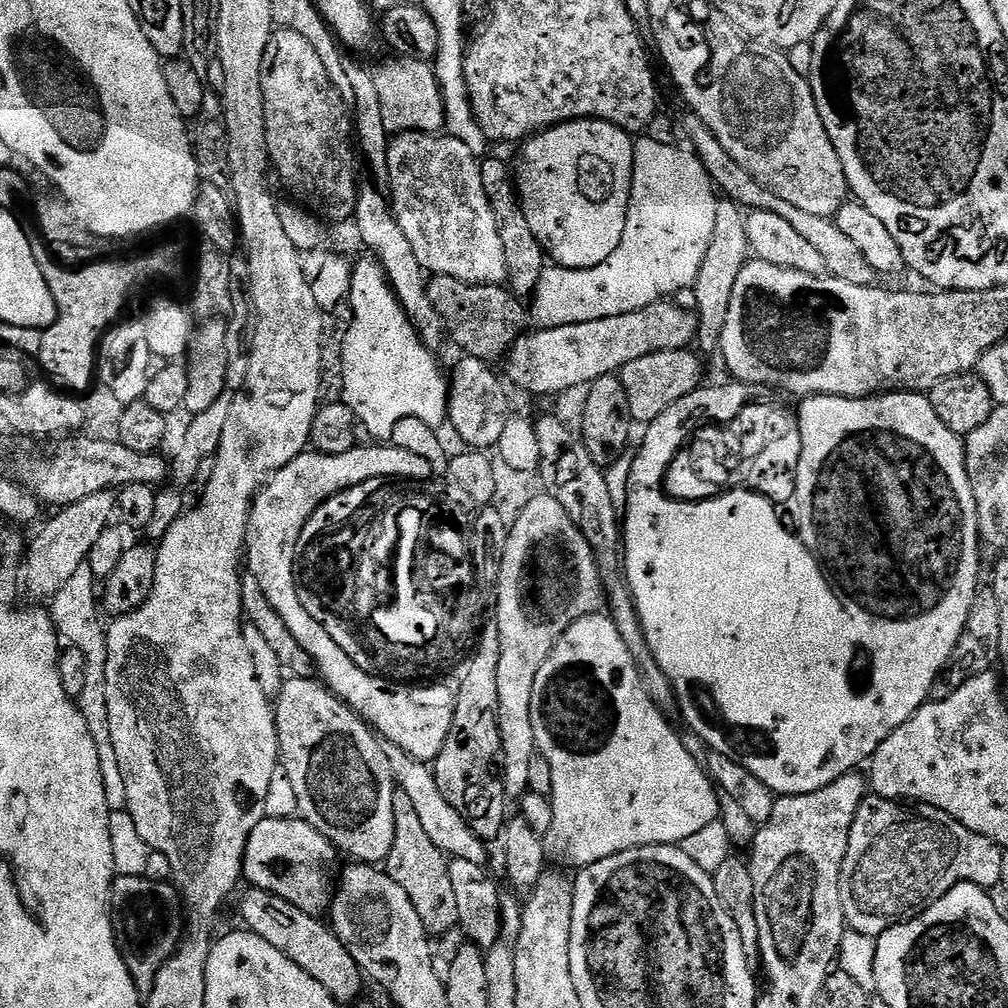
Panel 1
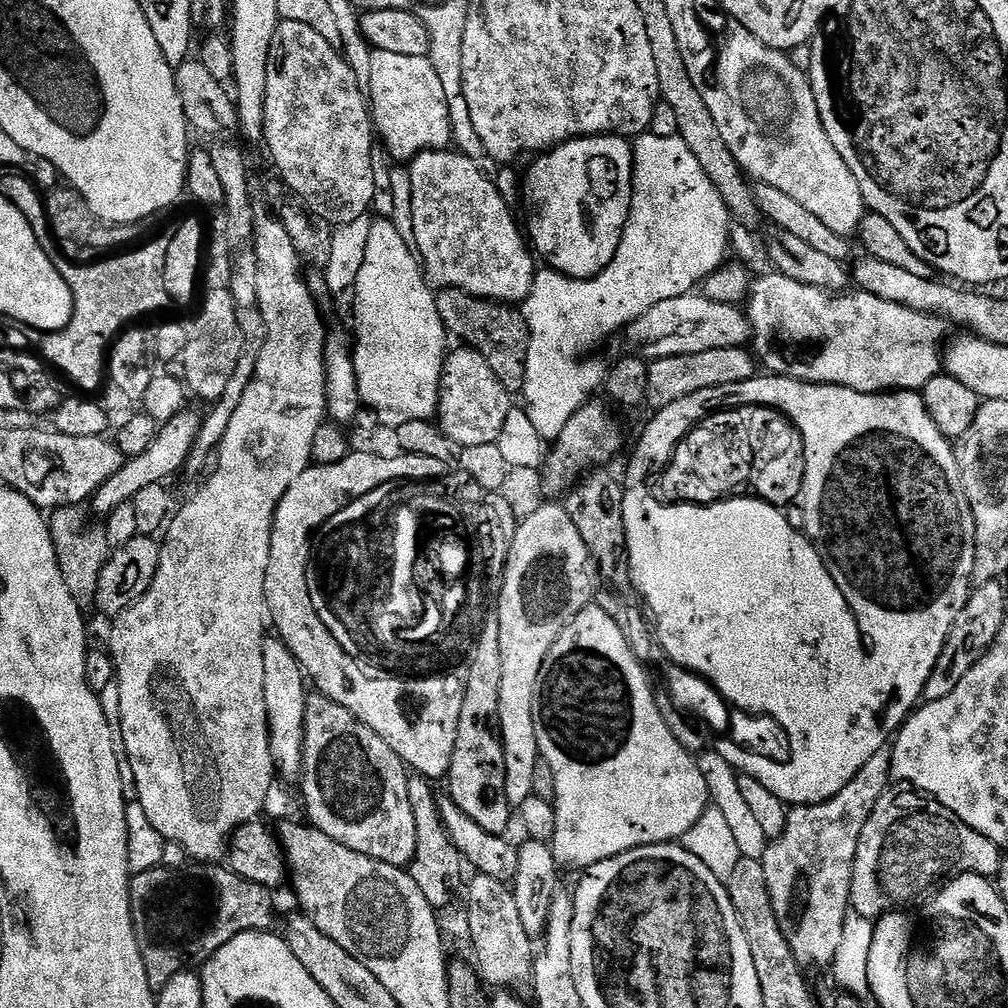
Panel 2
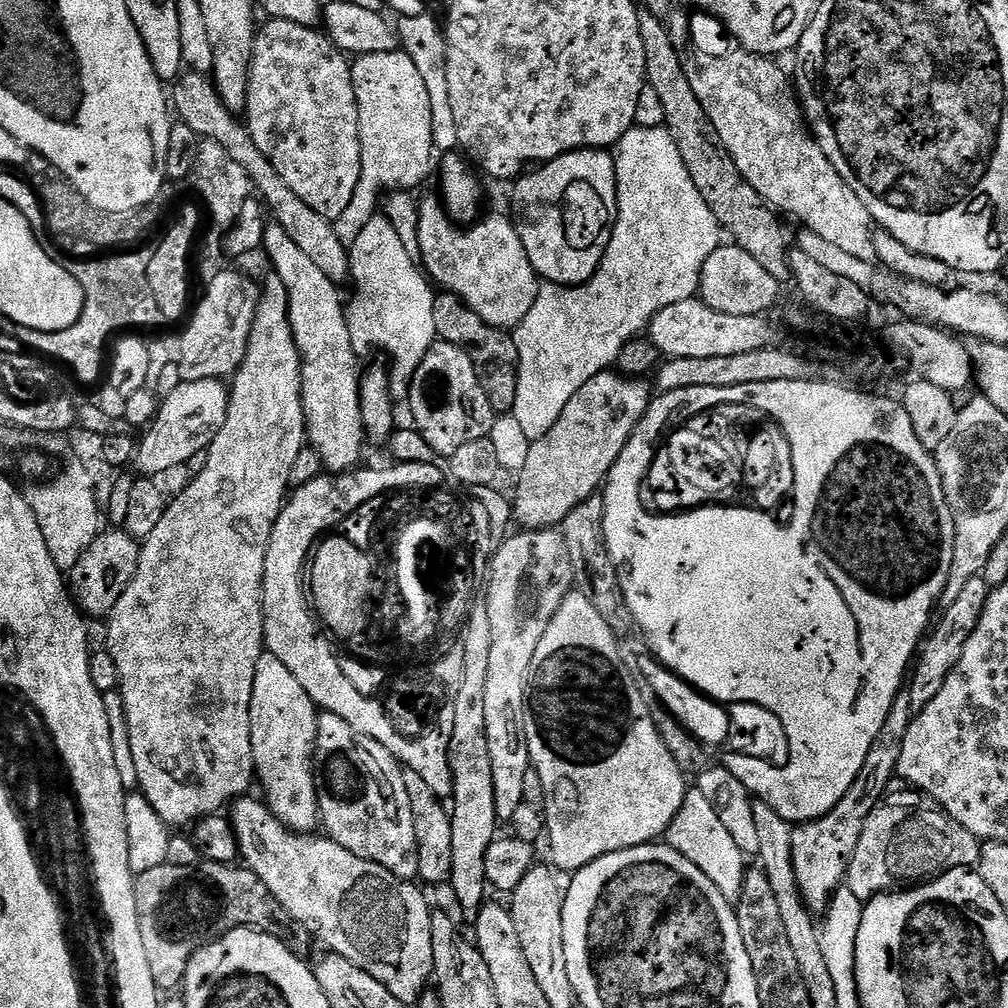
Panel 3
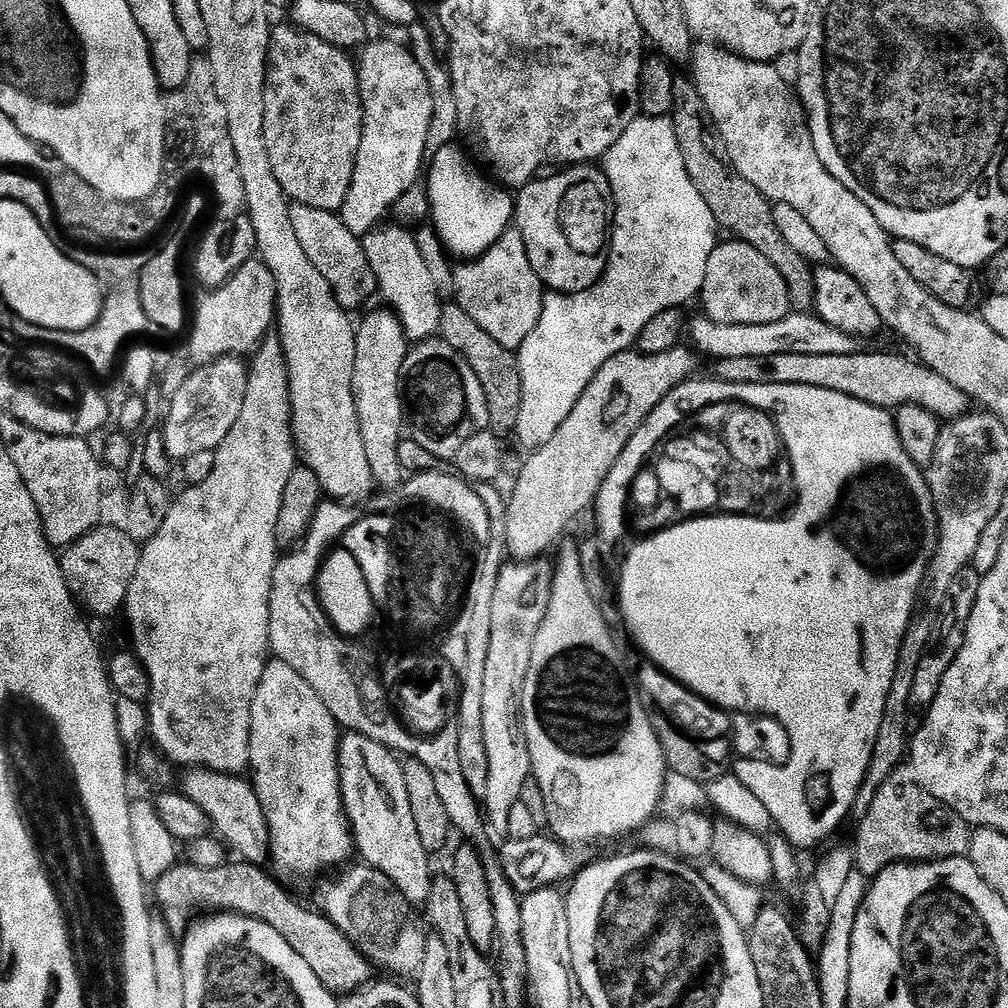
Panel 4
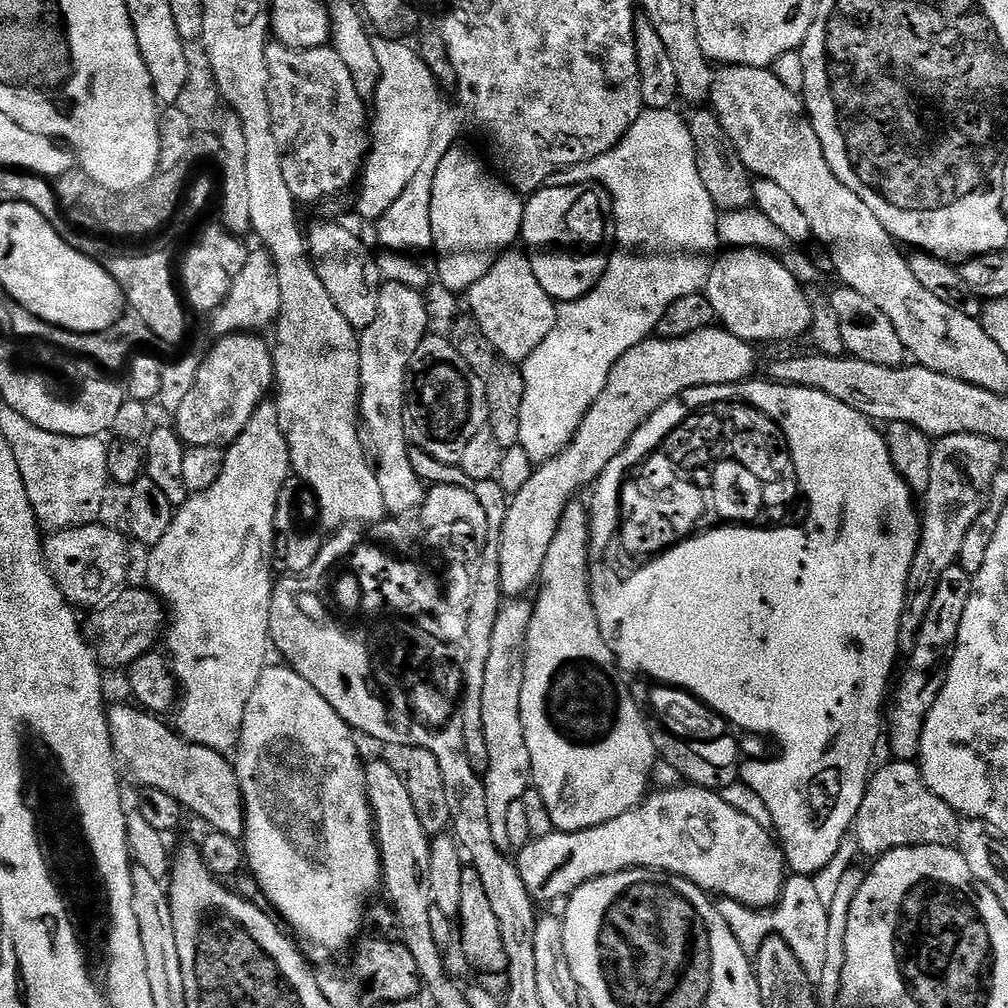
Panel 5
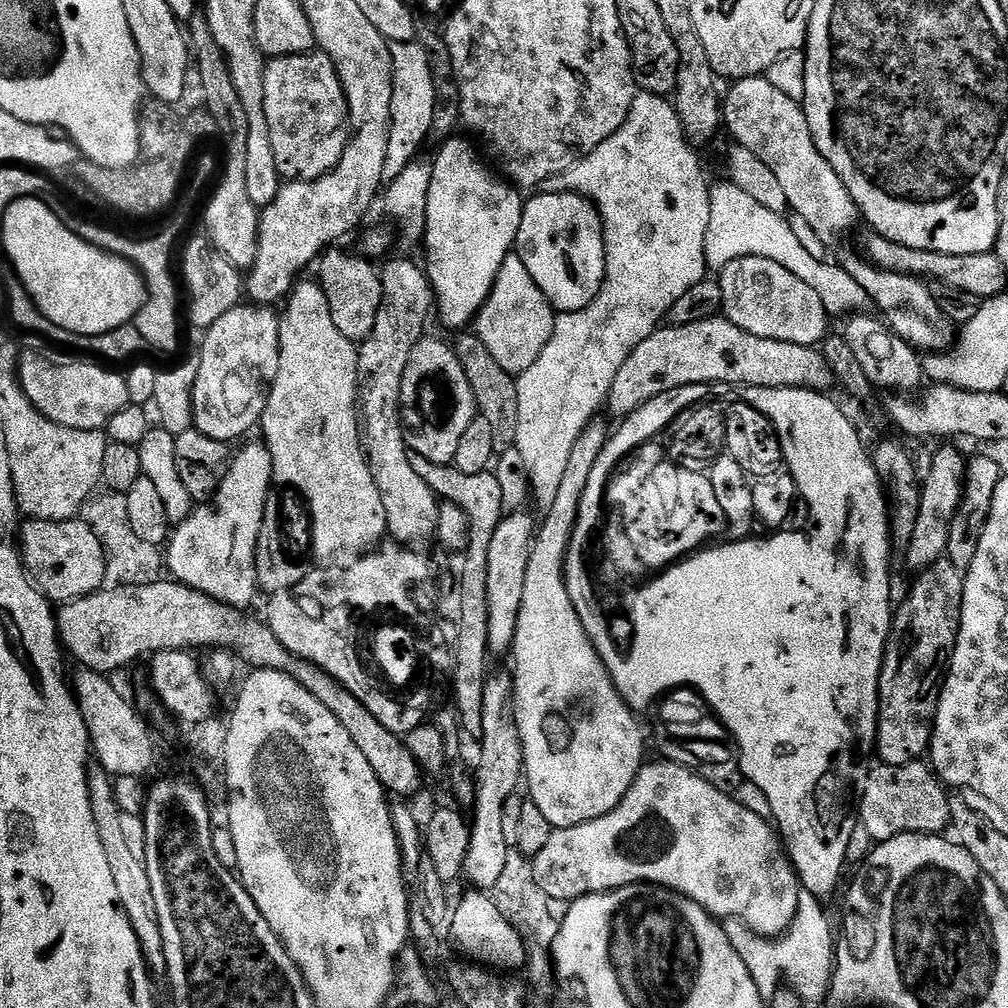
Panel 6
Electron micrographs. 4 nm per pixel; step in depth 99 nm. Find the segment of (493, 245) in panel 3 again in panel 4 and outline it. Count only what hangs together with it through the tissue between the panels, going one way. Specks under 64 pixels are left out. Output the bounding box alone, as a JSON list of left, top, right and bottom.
[454,226,546,350]

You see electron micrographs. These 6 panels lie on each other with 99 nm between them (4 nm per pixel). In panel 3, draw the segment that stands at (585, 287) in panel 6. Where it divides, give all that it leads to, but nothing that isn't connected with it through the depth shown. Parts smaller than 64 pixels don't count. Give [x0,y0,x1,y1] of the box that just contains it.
[514,148,616,286]

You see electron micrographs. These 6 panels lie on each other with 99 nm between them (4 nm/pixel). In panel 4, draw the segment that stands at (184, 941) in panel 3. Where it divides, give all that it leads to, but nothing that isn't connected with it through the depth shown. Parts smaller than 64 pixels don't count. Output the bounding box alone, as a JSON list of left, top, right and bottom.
[154,862,374,994]

